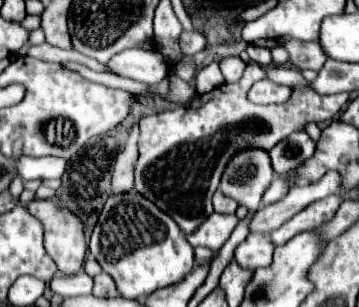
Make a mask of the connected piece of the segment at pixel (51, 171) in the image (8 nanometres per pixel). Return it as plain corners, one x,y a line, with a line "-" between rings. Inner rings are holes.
21,157
19,175
23,179
59,179
67,161
61,157

